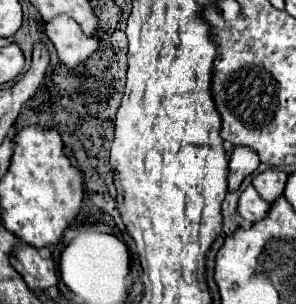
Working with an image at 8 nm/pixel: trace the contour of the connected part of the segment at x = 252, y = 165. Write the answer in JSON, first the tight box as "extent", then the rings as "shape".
{"extent":[228,148,260,190],"shape":[[[234,148],[230,156],[230,174],[228,174],[228,190],[236,190],[242,180],[252,174],[260,164],[260,158],[252,148]]]}

